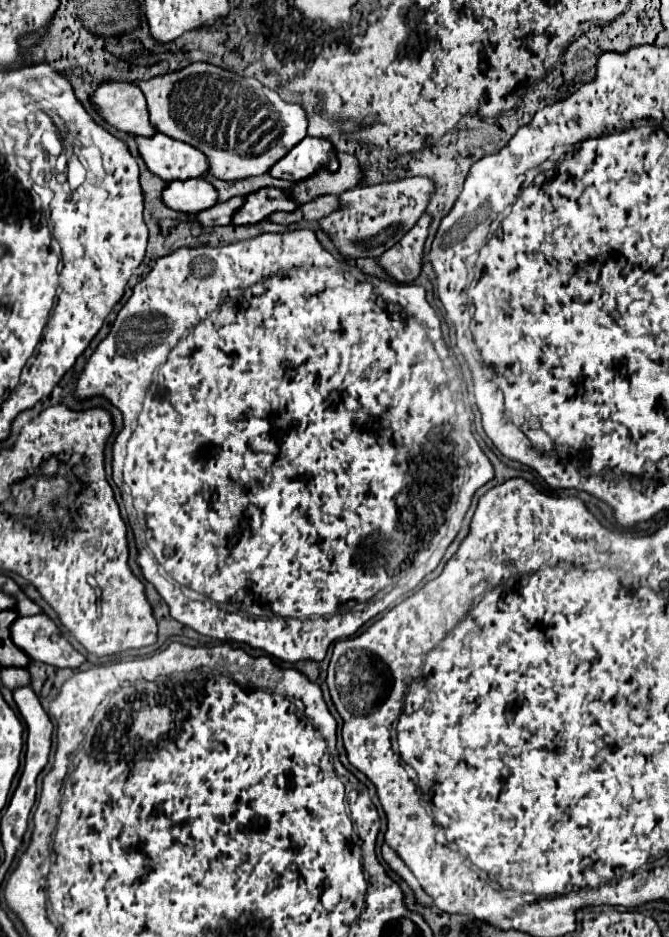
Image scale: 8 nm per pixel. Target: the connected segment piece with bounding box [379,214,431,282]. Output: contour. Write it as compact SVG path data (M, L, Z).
M423 214L419 226L415 226L415 230L409 230L399 244L395 244L379 258L381 266L397 282L413 282L419 276L423 266L423 248L429 234L429 224L431 214Z

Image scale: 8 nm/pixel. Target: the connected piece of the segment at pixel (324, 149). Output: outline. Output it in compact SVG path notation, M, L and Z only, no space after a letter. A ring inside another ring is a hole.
M307 136L299 146L295 146L285 158L281 158L273 168L271 176L291 182L301 182L317 174L321 168L327 172L337 172L339 160L335 146L325 138Z

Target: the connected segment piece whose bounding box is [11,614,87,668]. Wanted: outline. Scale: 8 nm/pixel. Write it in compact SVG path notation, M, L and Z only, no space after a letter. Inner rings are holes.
M45 614L19 616L11 626L11 638L29 658L57 668L79 668L87 662L87 658L61 636L61 630Z

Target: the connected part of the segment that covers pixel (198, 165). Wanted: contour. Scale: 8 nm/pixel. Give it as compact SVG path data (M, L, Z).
M161 132L155 138L135 138L135 142L147 168L165 182L203 178L209 174L207 156L185 142Z

